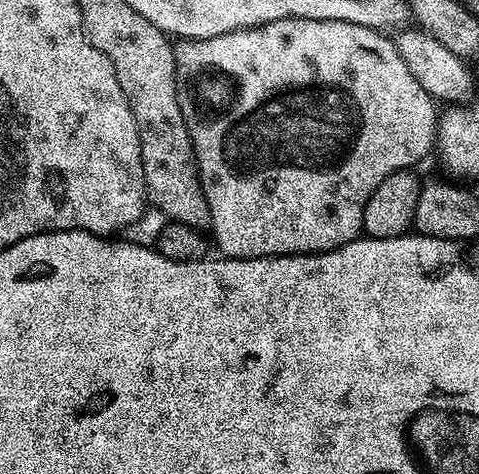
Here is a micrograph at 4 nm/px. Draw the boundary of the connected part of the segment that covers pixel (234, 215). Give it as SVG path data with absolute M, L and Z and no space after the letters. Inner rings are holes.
M288 18L287 20L275 20L271 24L252 26L249 30L236 30L223 36L200 40L181 40L176 43L173 55L175 56L175 72L177 73L179 108L183 108L183 120L187 120L187 130L191 132L199 176L203 184L203 196L207 196L207 208L211 212L208 229L211 231L211 238L216 249L218 246L221 249L218 251L224 257L271 258L279 254L322 254L324 250L334 250L343 244L353 242L356 238L362 237L363 208L367 208L367 200L371 200L371 192L375 192L375 188L379 188L379 184L383 184L383 180L387 180L387 176L391 176L396 170L416 167L416 162L423 161L432 150L434 153L439 121L438 103L423 88L423 84L419 84L419 80L415 80L415 76L411 76L411 68L407 68L407 64L403 64L403 56L398 43L394 39L392 42L389 38L392 37L386 36L382 31L363 28L359 24L347 24L343 20ZM287 68L297 68L297 74L301 70L301 80L307 80L307 82L329 80L329 82L349 86L349 88L339 88L339 98L343 98L343 102L353 100L349 104L355 104L349 108L345 106L345 110L349 110L349 112L341 112L341 114L349 114L349 116L341 118L345 122L337 122L337 124L329 122L331 124L329 128L327 128L327 122L313 124L313 128L309 128L307 122L305 122L305 128L303 128L303 124L301 124L301 128L297 128L293 122L289 126L283 126L281 132L267 132L269 136L263 138L261 142L251 142L249 138L253 134L245 136L247 140L239 140L239 132L237 130L233 132L231 126L235 124L237 118L241 118L241 114L245 114L245 108L253 108L263 96L267 96L277 86L285 84L285 78L289 74Z

